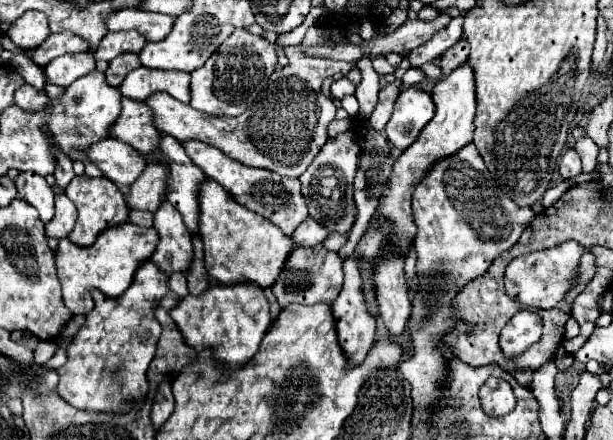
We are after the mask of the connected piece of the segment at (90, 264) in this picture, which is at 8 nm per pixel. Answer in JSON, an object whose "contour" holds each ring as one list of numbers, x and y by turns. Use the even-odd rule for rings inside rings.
{"contour":[[122,223,118,227,110,227,102,231,94,245,90,247,78,247,68,239,60,241,60,247,56,251,56,267,58,277,62,283,62,297,64,305,74,313,90,313,94,307,92,289,102,291,106,297,118,297,124,293,124,289,130,287,136,269,152,257,154,249,158,245,158,231,154,227,144,229,134,223]]}

